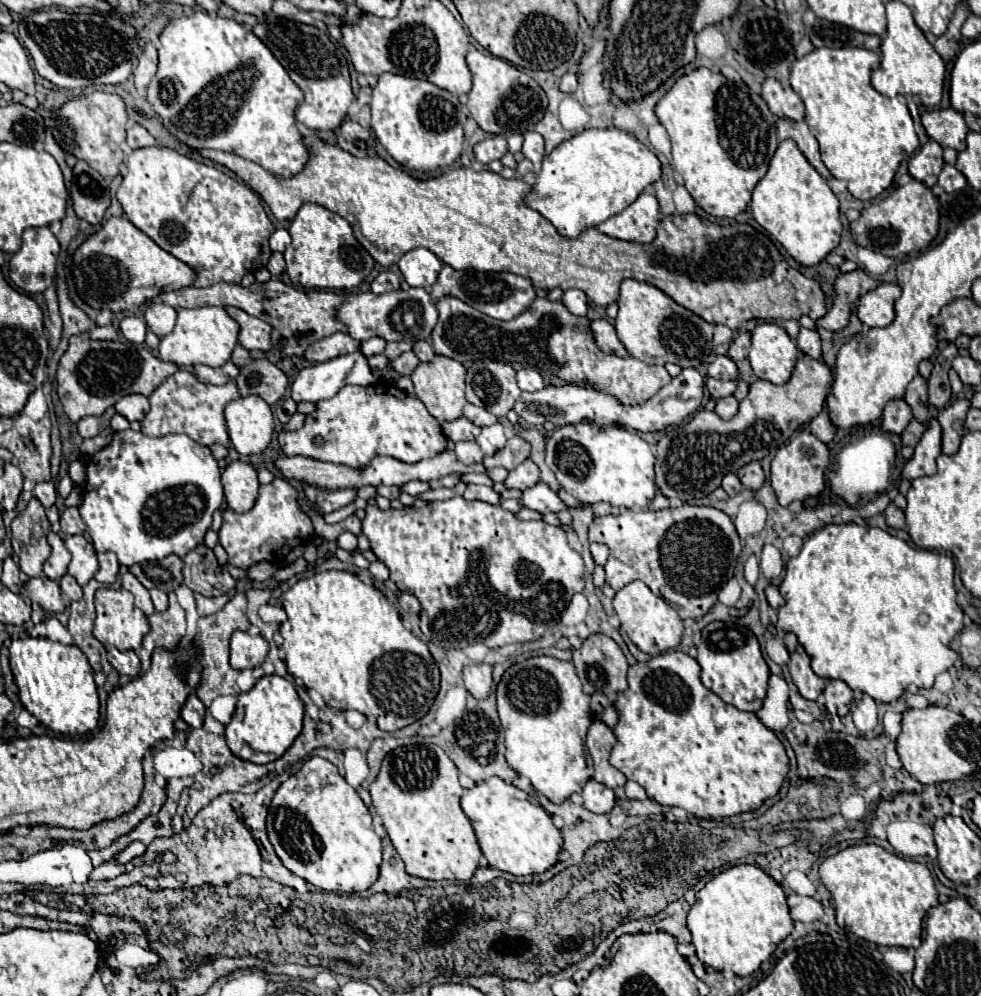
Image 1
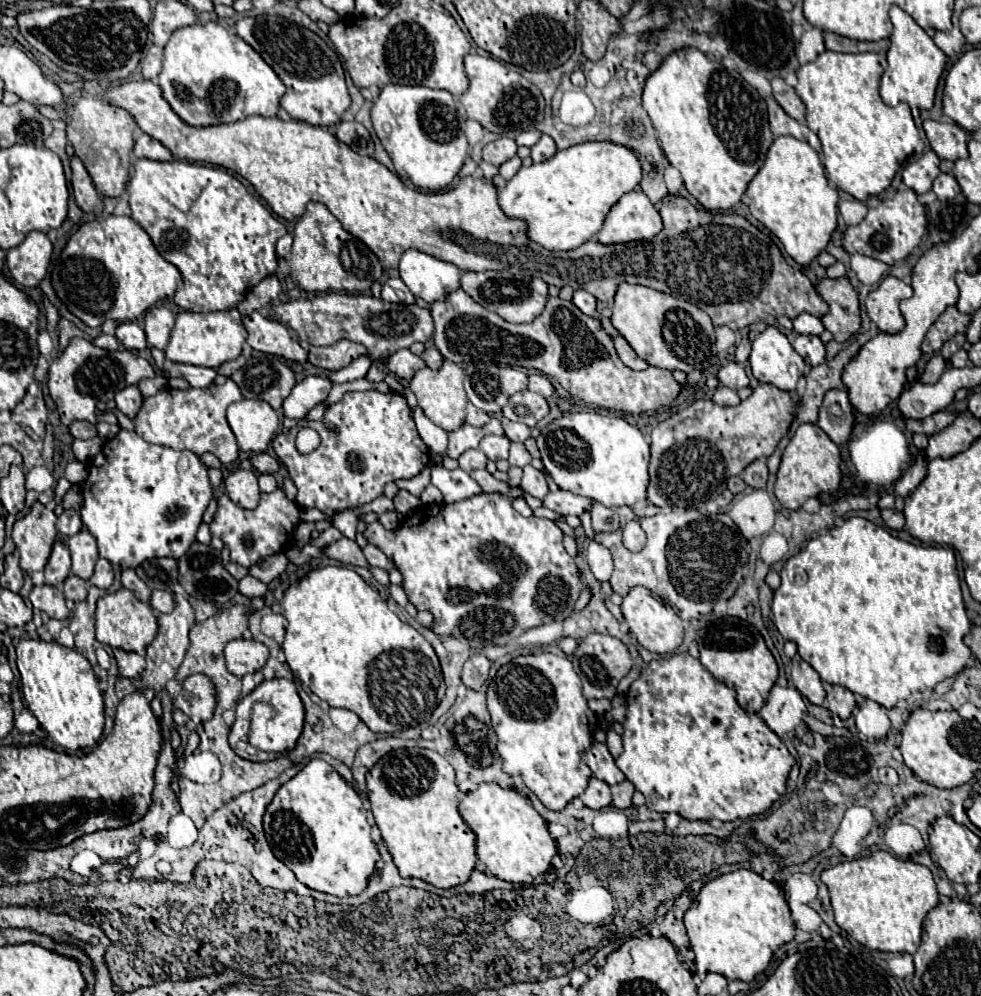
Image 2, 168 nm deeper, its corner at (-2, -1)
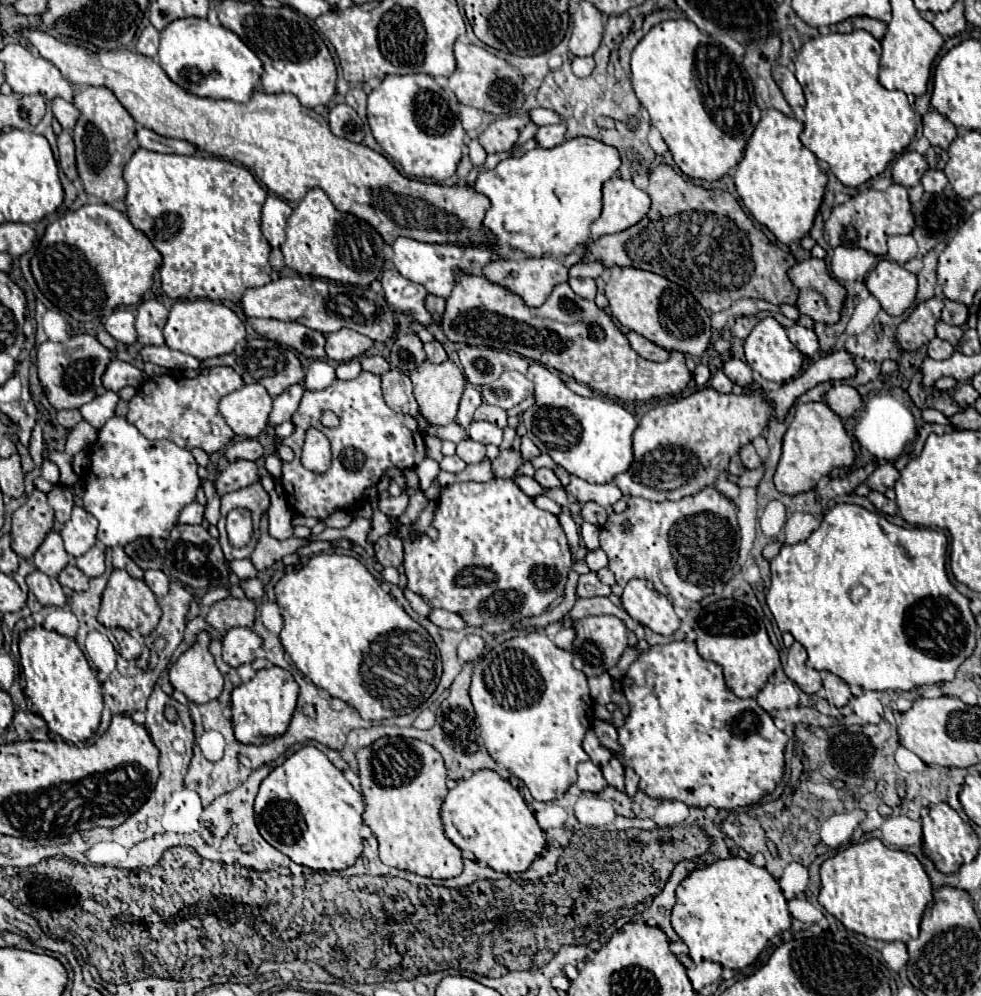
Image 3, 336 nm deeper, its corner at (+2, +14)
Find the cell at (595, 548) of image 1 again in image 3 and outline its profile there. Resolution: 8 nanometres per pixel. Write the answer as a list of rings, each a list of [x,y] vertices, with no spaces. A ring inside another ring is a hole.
[[[597,548],[597,550],[589,550],[587,556],[585,556],[585,562],[587,562],[589,570],[595,570],[595,572],[597,572],[599,568],[607,566],[607,554],[605,554],[601,548]]]

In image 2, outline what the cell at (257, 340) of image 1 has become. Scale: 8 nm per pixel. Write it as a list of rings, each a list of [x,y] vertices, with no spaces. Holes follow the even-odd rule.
[[[255,311],[253,315],[243,319],[243,325],[249,333],[247,343],[255,351],[279,355],[297,363],[307,361],[307,349],[299,341],[293,341],[289,329],[281,323],[275,323],[273,319],[267,319]]]

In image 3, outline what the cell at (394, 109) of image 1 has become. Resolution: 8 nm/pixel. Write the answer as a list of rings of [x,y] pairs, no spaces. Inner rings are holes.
[[[409,74],[409,76],[385,76],[381,86],[371,90],[367,98],[367,120],[375,140],[381,148],[403,166],[403,170],[417,178],[431,178],[435,182],[443,182],[445,178],[455,174],[455,168],[461,160],[465,130],[459,120],[459,100],[451,90],[441,88],[433,76],[427,74]]]

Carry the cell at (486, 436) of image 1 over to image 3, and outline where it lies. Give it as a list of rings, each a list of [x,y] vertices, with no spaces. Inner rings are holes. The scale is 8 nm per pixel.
[[[471,422],[469,436],[481,444],[495,444],[499,446],[503,440],[503,430],[491,422]]]

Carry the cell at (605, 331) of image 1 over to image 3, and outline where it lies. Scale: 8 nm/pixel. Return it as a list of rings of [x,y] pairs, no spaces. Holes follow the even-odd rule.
[[[625,332],[625,336],[627,336],[627,340],[629,340],[631,348],[633,348],[639,356],[643,356],[645,360],[663,362],[663,360],[667,360],[667,358],[669,358],[669,354],[671,354],[671,352],[667,352],[667,350],[659,348],[657,344],[649,342],[647,338],[643,338],[643,336],[635,334],[635,332]]]

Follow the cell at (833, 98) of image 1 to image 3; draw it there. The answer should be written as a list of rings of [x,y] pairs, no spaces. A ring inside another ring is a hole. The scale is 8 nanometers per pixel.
[[[855,30],[851,34],[827,34],[827,36],[815,36],[811,40],[807,40],[797,58],[795,58],[795,78],[799,80],[799,84],[803,86],[803,92],[805,92],[805,98],[807,98],[807,104],[805,104],[805,130],[801,134],[801,142],[805,144],[805,148],[809,148],[819,160],[827,162],[831,172],[845,184],[845,186],[851,186],[851,188],[857,188],[865,182],[869,182],[871,178],[877,178],[879,174],[883,174],[883,170],[887,168],[887,164],[891,160],[895,160],[909,144],[911,140],[915,138],[915,114],[907,102],[907,94],[901,92],[901,90],[885,90],[879,80],[877,80],[877,72],[879,72],[879,61],[881,58],[882,47],[880,41],[873,38],[869,32],[865,30]]]

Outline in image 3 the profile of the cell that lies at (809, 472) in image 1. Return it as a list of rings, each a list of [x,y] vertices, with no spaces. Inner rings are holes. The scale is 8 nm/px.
[[[807,402],[795,406],[795,418],[783,436],[783,454],[775,470],[775,488],[783,494],[801,494],[811,490],[821,476],[833,468],[851,466],[855,458],[851,438],[847,436],[841,418],[829,410],[825,402]]]

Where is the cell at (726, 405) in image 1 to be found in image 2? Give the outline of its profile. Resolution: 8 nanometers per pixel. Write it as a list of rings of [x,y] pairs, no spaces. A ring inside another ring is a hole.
[[[719,385],[717,391],[715,391],[715,395],[713,395],[713,401],[719,403],[719,405],[737,405],[741,399],[737,397],[737,393],[733,389]]]

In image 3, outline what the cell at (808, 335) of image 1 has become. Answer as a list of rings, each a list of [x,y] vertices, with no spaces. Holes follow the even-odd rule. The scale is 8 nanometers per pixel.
[[[795,324],[795,326],[787,328],[787,336],[797,346],[797,350],[803,352],[805,356],[815,356],[819,352],[819,340],[813,330],[809,330],[801,324]]]

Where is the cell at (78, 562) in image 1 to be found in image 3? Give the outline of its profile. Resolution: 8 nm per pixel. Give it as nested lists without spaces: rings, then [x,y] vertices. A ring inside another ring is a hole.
[[[75,506],[71,518],[61,528],[67,554],[71,558],[83,556],[89,548],[95,546],[97,542],[95,532],[97,532],[97,520],[89,512],[85,512],[81,506]]]

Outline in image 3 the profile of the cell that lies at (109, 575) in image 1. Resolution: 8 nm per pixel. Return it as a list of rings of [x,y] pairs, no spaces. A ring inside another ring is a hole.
[[[93,546],[87,554],[75,560],[77,568],[81,568],[87,576],[101,576],[105,572],[105,552],[99,546]]]

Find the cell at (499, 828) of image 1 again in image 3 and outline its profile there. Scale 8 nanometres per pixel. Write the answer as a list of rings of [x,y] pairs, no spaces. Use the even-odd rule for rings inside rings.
[[[479,770],[471,778],[459,780],[457,786],[451,788],[449,794],[445,796],[445,802],[441,806],[441,820],[443,820],[443,828],[445,828],[447,838],[455,846],[459,846],[461,850],[473,852],[475,860],[485,862],[487,866],[491,866],[497,872],[505,872],[505,874],[525,872],[525,870],[531,868],[533,860],[545,848],[545,832],[537,824],[535,814],[527,808],[527,804],[525,804],[523,796],[519,794],[519,790],[513,788],[509,784],[509,780],[501,778],[493,770]]]

